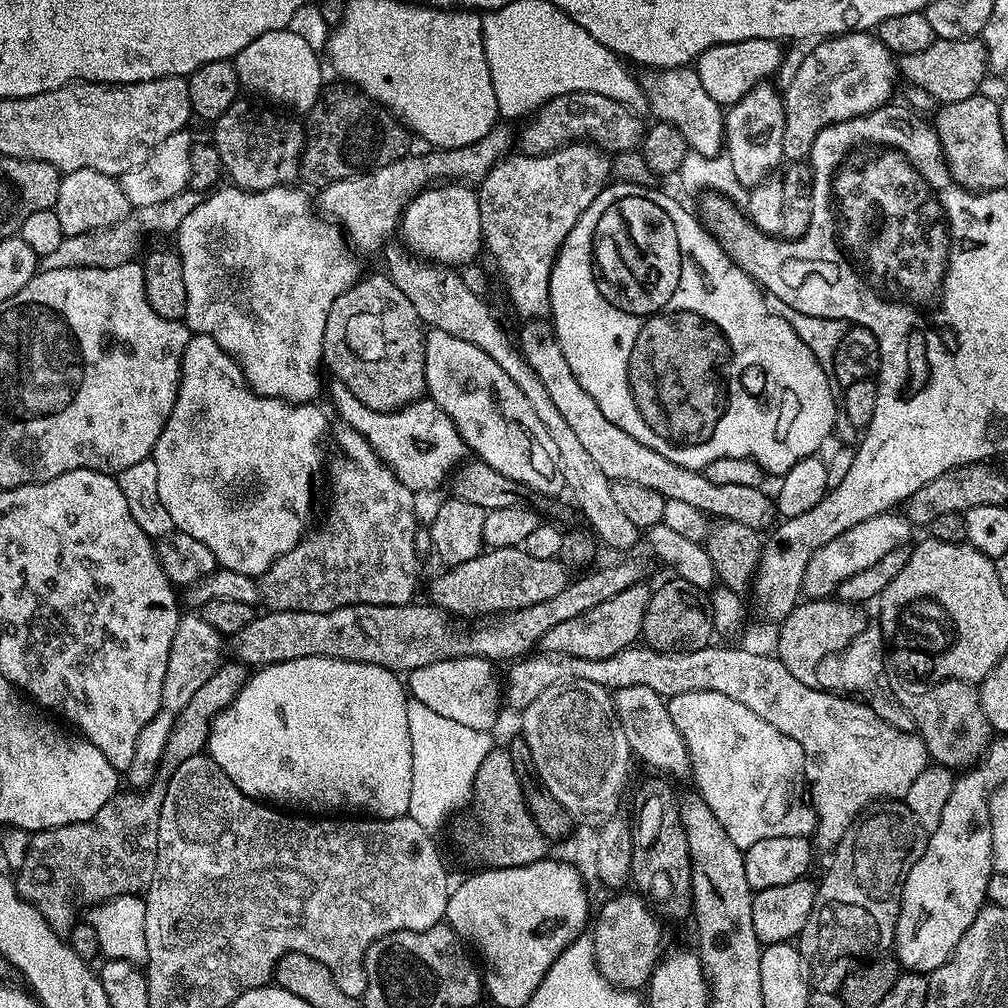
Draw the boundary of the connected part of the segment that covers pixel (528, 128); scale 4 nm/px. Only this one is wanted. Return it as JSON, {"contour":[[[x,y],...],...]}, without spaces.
{"contour":[[[571,92],[553,100],[547,100],[536,109],[532,120],[518,132],[518,148],[525,156],[535,156],[541,152],[552,152],[561,147],[562,142],[588,142],[603,148],[609,154],[635,149],[641,143],[645,125],[640,125],[641,117],[614,98],[593,92]]]}

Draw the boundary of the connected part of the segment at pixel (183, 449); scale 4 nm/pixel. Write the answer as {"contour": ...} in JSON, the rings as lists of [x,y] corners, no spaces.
{"contour":[[[189,335],[188,345],[182,358],[180,368],[180,389],[174,402],[174,410],[162,430],[158,434],[158,442],[154,446],[151,459],[158,466],[158,498],[162,498],[162,506],[170,513],[173,529],[190,534],[190,538],[198,538],[198,542],[210,546],[217,565],[229,568],[238,574],[246,574],[253,578],[263,576],[266,569],[286,550],[293,548],[304,538],[309,527],[308,515],[312,512],[312,479],[320,468],[320,443],[324,440],[324,431],[328,428],[328,420],[319,408],[319,403],[289,404],[287,400],[275,400],[269,396],[260,396],[246,382],[240,364],[214,338],[209,336]]]}

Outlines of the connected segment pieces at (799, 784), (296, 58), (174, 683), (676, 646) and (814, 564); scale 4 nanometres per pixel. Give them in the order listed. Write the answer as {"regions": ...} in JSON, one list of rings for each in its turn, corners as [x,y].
{"regions":[[[[687,692],[671,697],[667,701],[667,706],[670,718],[674,722],[674,726],[678,726],[678,734],[682,734],[682,738],[686,742],[686,750],[690,754],[690,762],[692,763],[691,779],[696,780],[695,791],[704,799],[706,806],[710,806],[710,810],[714,810],[714,818],[718,818],[718,822],[722,822],[722,826],[726,830],[726,834],[730,834],[730,842],[734,842],[734,846],[738,846],[743,850],[754,846],[754,842],[762,842],[762,838],[811,837],[815,833],[816,811],[812,809],[808,782],[804,778],[804,755],[802,754],[802,746],[798,746],[798,742],[794,742],[794,738],[790,738],[786,734],[782,734],[782,730],[770,726],[770,722],[766,722],[766,718],[758,718],[758,714],[754,714],[754,710],[746,710],[746,706],[742,706],[742,702],[734,702],[734,698],[726,698],[726,694]]],[[[288,29],[267,31],[250,42],[236,57],[233,57],[235,72],[245,91],[274,98],[306,114],[313,108],[324,88],[319,53],[311,48],[301,36]]],[[[199,614],[181,615],[178,630],[174,630],[174,642],[170,642],[170,660],[166,662],[166,678],[162,681],[161,708],[174,714],[182,711],[190,698],[194,698],[194,694],[220,669],[225,660],[225,637]]],[[[671,578],[659,589],[653,591],[644,615],[644,631],[642,640],[647,647],[656,648],[659,652],[693,652],[709,647],[713,643],[711,602],[706,592],[698,586],[679,578]]],[[[895,511],[883,512],[881,516],[866,518],[866,522],[858,522],[858,526],[850,526],[836,538],[812,552],[806,562],[806,572],[801,576],[801,593],[810,600],[822,600],[831,597],[839,589],[841,582],[853,576],[858,570],[874,566],[878,558],[886,558],[890,550],[905,547],[909,542],[908,535],[914,532],[914,526],[907,516]]]]}

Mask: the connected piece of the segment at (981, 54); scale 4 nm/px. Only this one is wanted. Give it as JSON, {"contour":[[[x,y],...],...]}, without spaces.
{"contour":[[[979,39],[974,40],[936,40],[926,50],[918,50],[918,54],[906,54],[899,57],[898,72],[909,81],[911,87],[926,90],[941,105],[950,102],[962,102],[962,98],[970,98],[981,91],[980,83],[984,80],[984,71],[989,71],[988,56]]]}

